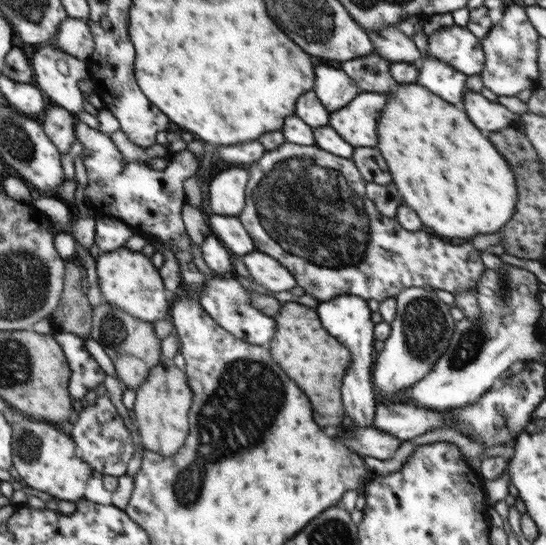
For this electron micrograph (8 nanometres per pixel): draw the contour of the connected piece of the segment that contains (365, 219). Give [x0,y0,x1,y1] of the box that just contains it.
[238,142,487,302]

